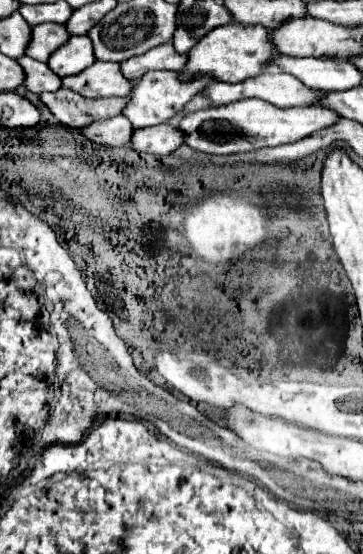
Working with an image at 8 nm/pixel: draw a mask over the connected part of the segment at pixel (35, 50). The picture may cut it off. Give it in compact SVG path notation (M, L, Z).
M40 24L40 26L32 26L32 36L30 42L24 50L26 56L46 62L48 54L52 54L52 50L56 50L56 46L64 44L68 40L68 32L64 32L64 26L60 24Z

